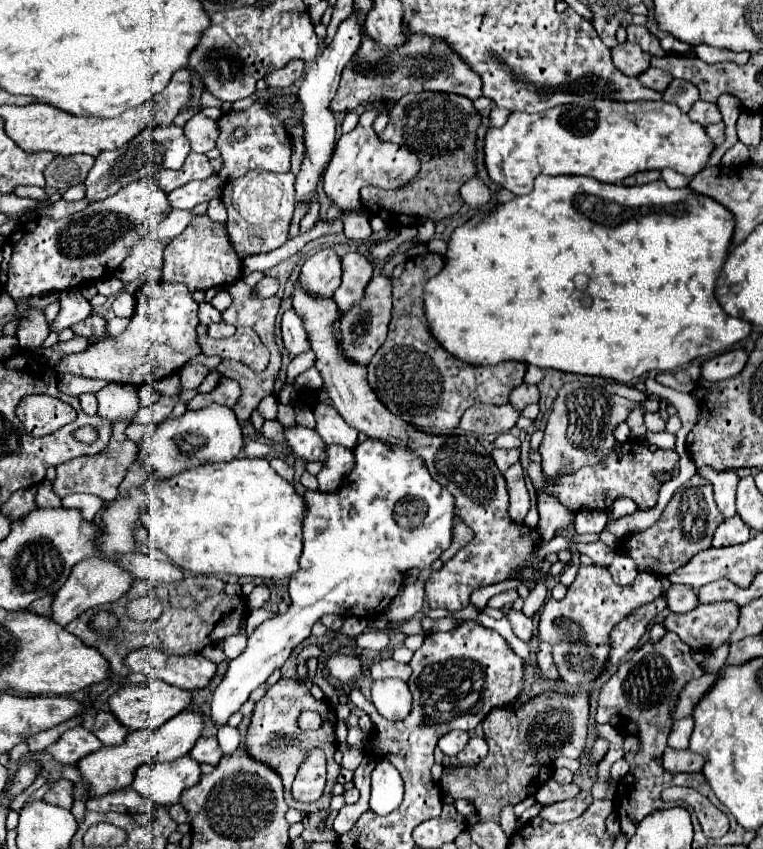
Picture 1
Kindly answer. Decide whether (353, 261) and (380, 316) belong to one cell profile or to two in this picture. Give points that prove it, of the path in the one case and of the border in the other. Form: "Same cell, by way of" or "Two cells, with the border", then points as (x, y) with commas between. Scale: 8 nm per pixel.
Two cells, with the border (341, 315), (347, 314), (352, 308), (360, 305), (360, 302), (364, 299), (368, 284), (375, 276)

